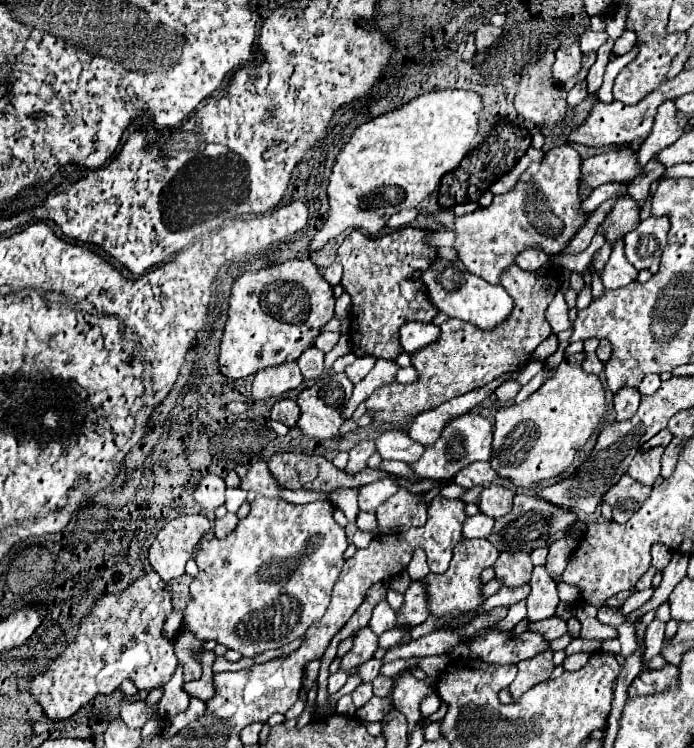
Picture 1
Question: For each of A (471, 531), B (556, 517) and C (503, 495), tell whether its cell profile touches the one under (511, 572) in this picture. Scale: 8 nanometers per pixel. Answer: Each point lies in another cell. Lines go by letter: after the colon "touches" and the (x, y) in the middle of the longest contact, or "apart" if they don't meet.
A: apart
B: touches (514, 551)
C: apart

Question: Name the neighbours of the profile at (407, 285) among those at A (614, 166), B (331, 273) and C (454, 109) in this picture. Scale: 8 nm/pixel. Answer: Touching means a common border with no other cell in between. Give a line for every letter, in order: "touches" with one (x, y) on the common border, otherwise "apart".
A: apart
B: touches (342, 269)
C: touches (362, 231)

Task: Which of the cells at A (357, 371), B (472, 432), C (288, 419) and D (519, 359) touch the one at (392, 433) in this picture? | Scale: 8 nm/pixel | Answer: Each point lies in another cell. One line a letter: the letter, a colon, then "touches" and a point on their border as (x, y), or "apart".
A: apart
B: touches (417, 457)
C: apart
D: touches (396, 426)

